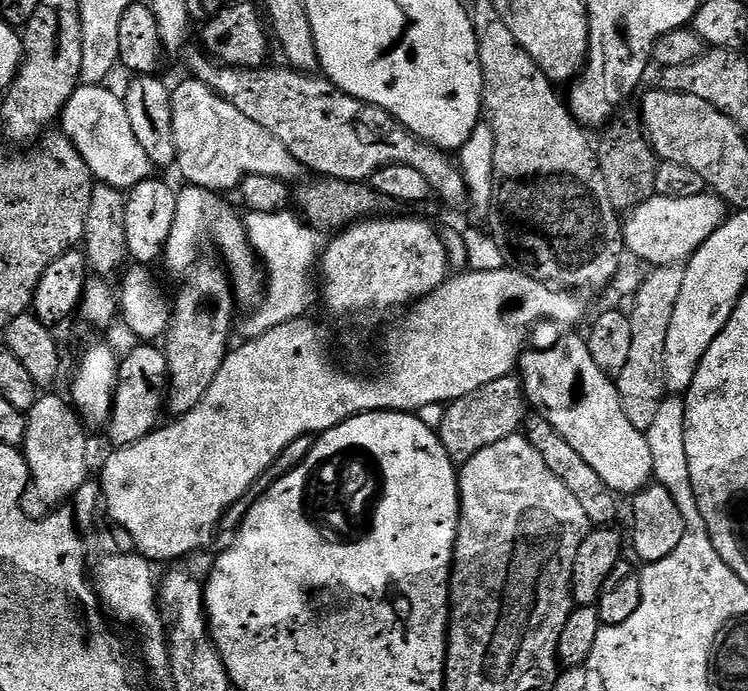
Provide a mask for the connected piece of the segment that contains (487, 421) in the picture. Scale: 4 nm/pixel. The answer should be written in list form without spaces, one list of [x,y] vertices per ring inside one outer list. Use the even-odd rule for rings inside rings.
[[[509,374],[494,382],[486,382],[486,386],[474,390],[474,394],[453,400],[443,412],[444,417],[438,423],[440,442],[449,459],[463,462],[478,454],[478,450],[494,446],[494,442],[502,442],[502,438],[517,435],[524,412],[526,413],[524,389],[520,387],[519,379]]]

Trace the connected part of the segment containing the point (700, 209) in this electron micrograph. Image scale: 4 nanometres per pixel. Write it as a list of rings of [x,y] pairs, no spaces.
[[[705,190],[690,198],[666,198],[653,194],[623,217],[624,244],[638,259],[652,264],[648,266],[653,269],[668,270],[673,267],[671,264],[680,266],[688,261],[706,238],[724,225],[725,219],[725,203],[711,191]]]

